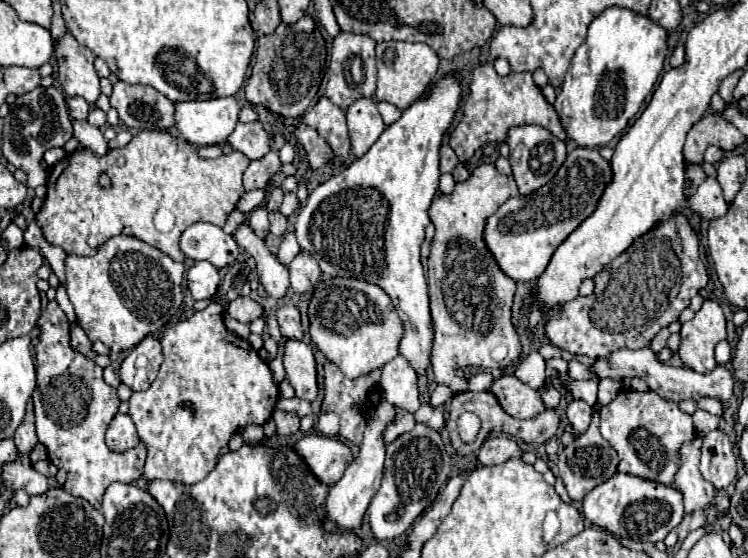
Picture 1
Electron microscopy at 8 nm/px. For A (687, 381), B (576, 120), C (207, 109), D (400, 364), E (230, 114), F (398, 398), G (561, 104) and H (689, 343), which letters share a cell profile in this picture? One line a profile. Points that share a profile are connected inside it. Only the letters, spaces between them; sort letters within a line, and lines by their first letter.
A
B G
C E
D F
H

